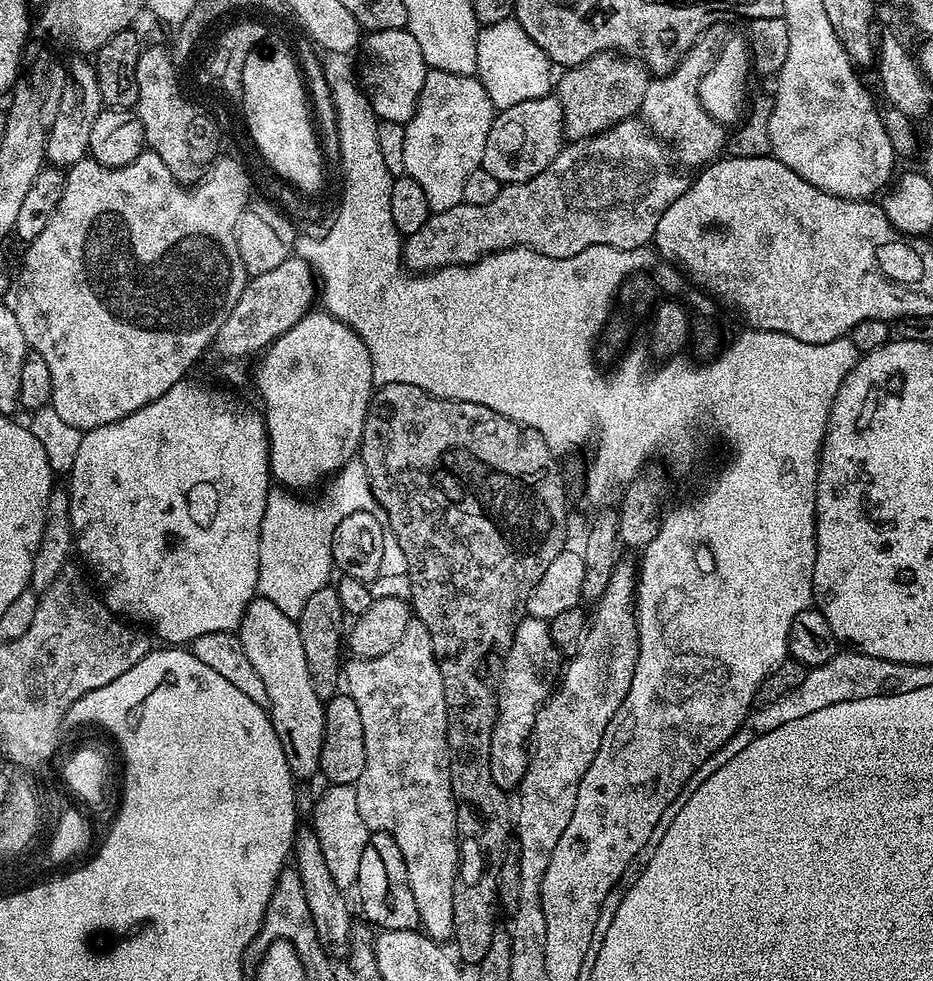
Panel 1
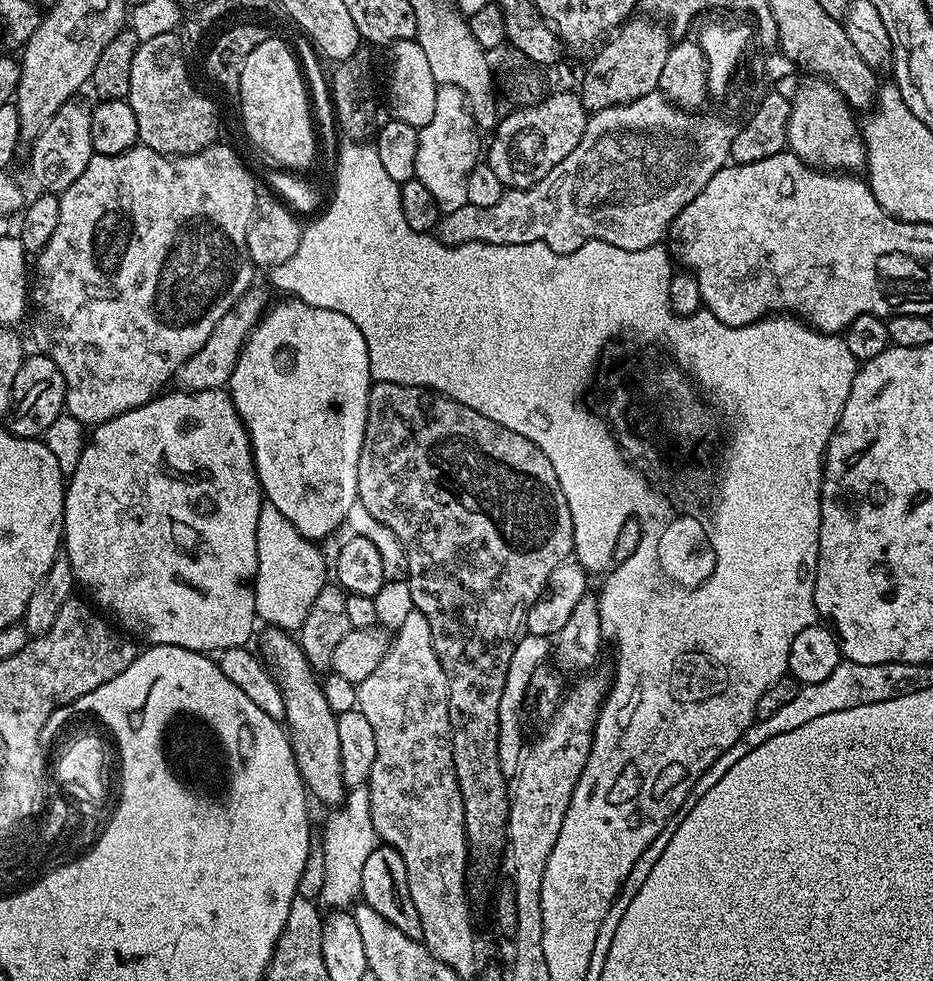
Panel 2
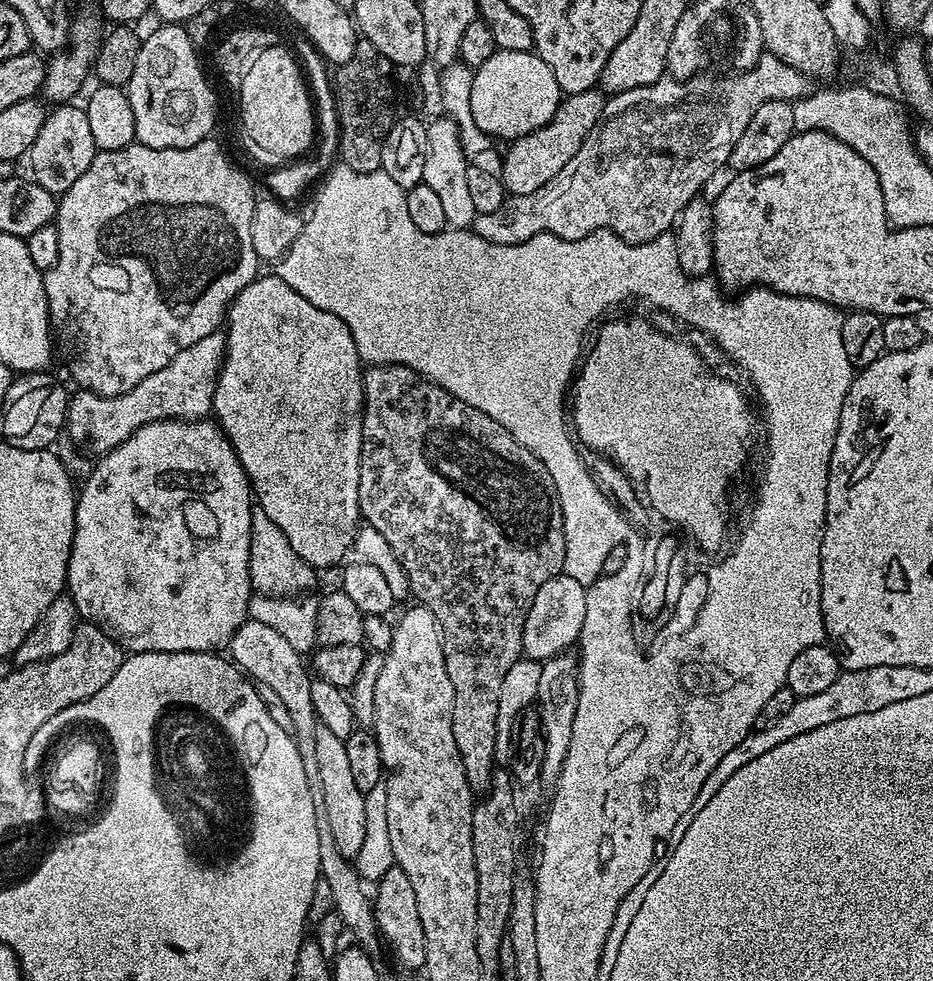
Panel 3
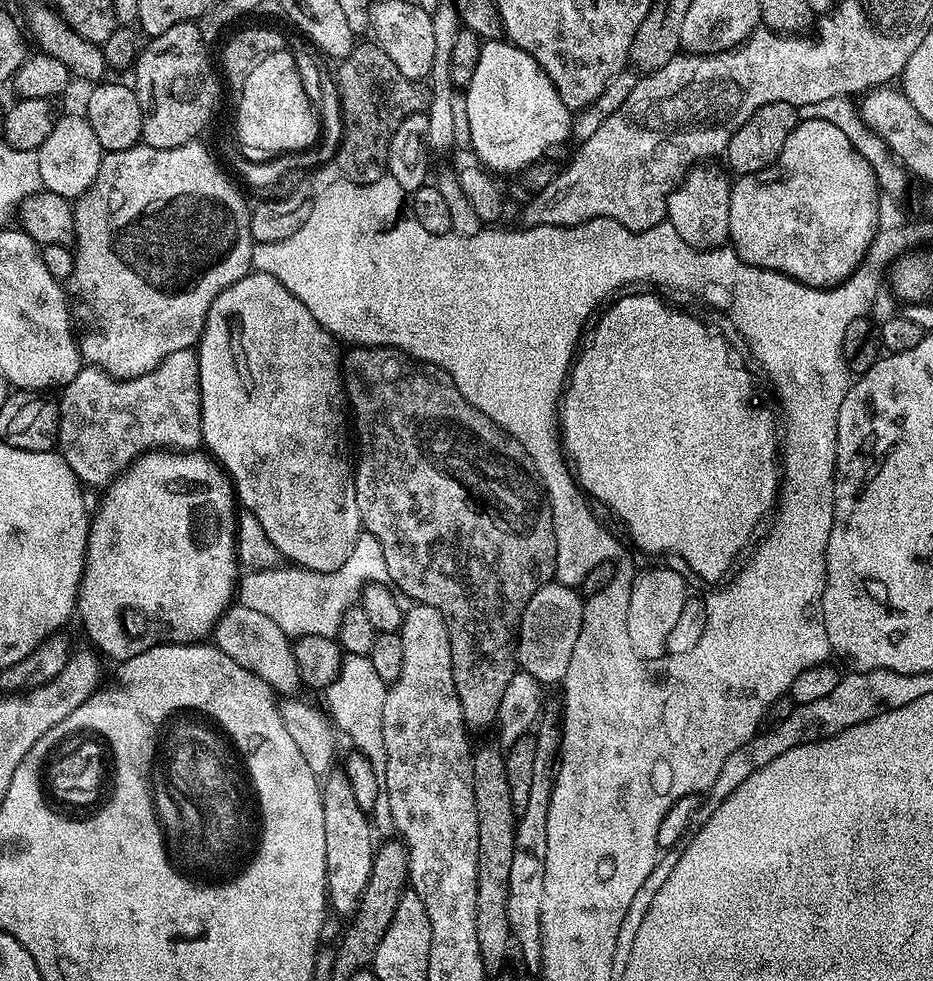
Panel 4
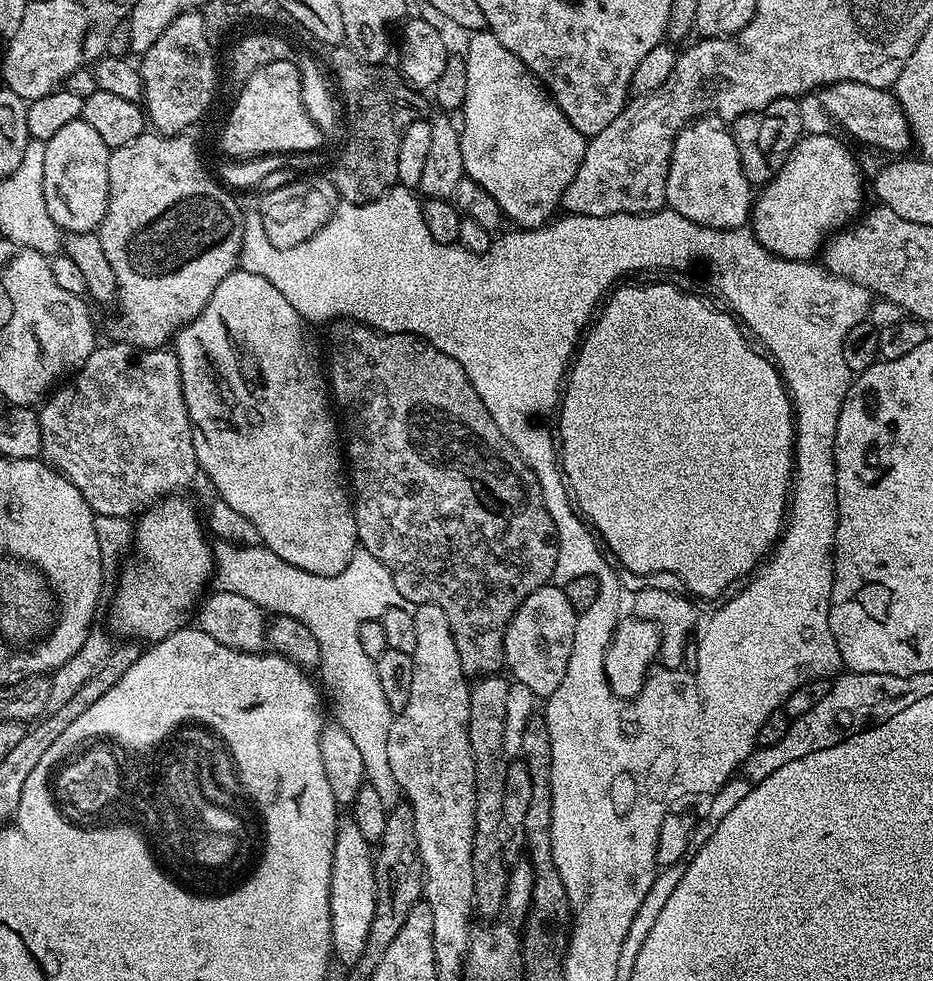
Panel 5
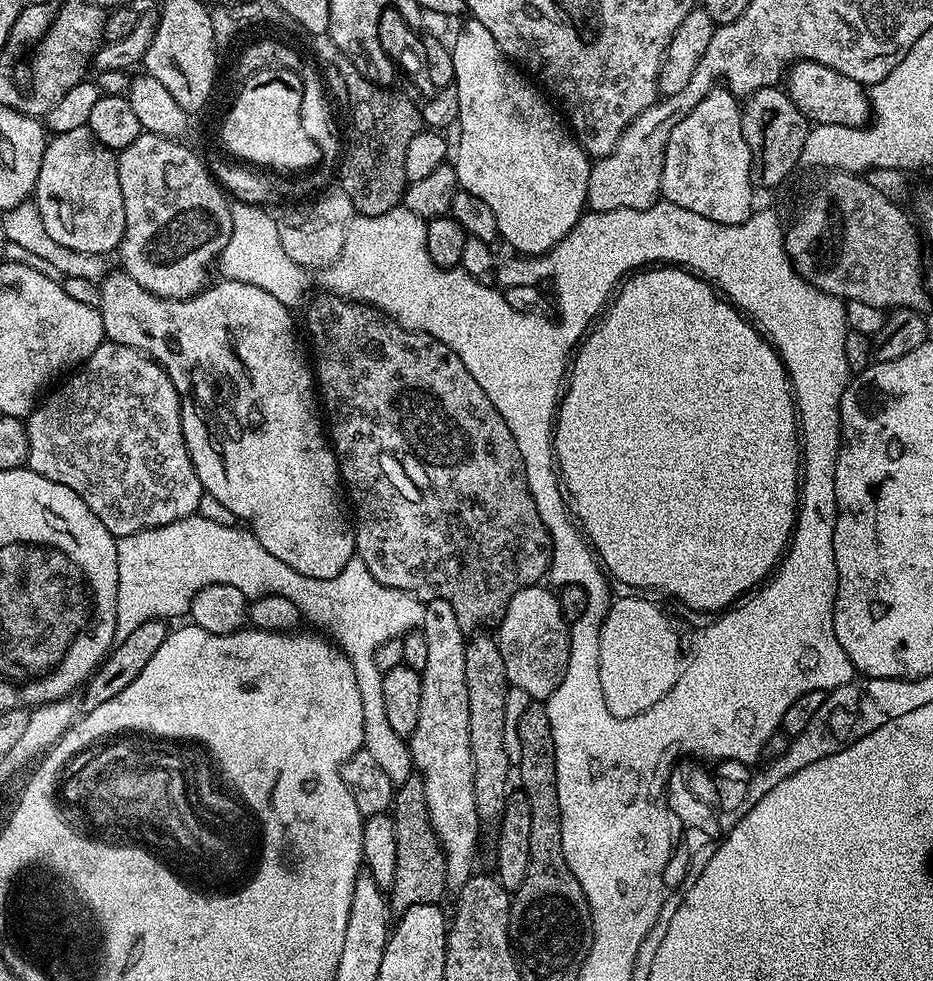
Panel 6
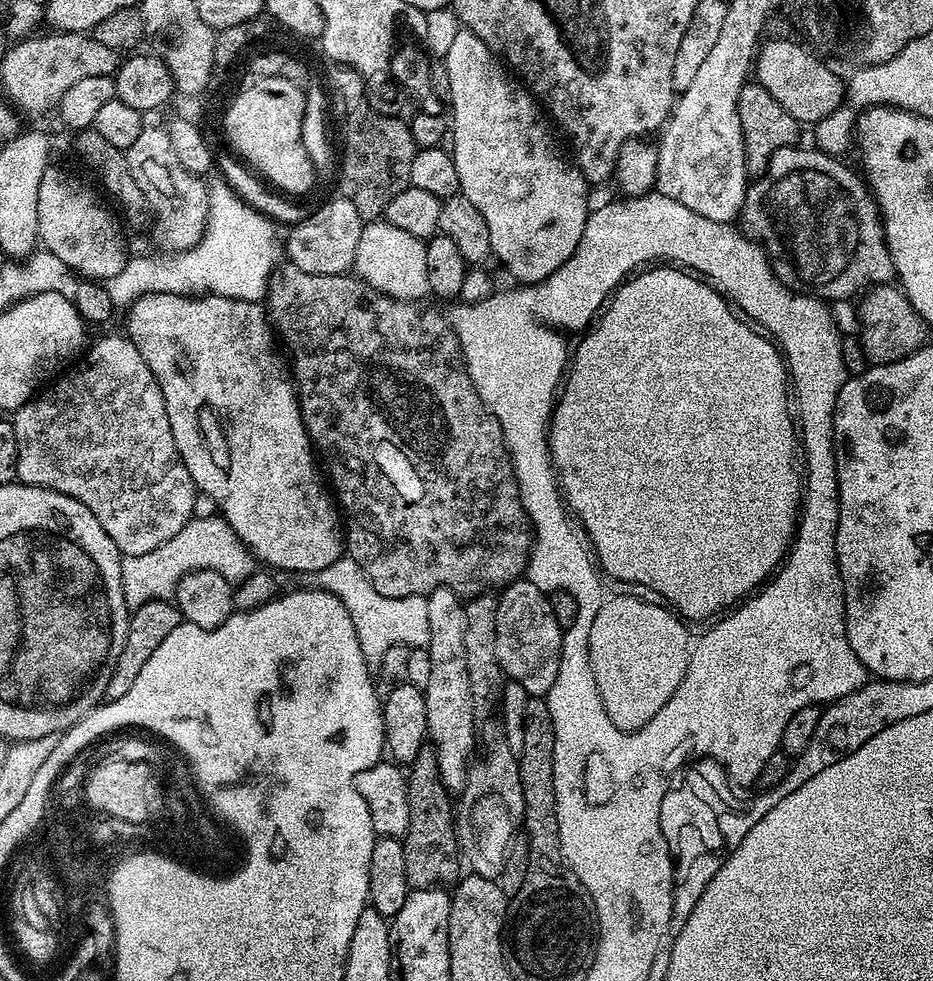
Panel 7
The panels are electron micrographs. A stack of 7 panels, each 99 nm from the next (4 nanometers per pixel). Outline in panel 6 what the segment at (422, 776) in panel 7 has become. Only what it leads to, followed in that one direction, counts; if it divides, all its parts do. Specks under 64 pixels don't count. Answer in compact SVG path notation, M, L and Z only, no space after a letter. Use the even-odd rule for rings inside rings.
M412 774L394 792L394 819L396 821L396 865L394 882L390 889L390 904L397 913L410 906L437 901L440 897L442 876L442 849L424 804L424 784L419 775Z

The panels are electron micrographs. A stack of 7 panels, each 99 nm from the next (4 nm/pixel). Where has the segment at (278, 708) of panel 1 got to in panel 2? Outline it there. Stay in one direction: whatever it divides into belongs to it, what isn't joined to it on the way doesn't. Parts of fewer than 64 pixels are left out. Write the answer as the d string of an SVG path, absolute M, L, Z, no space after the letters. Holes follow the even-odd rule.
M271 626L263 629L265 632L259 633L260 648L259 655L265 665L276 677L276 684L282 690L282 698L286 702L286 714L283 723L292 742L292 753L294 762L298 766L298 774L304 779L304 787L310 793L313 801L321 800L329 806L340 806L345 801L346 785L342 778L342 750L338 743L338 715L337 709L332 709L332 704L328 701L328 696L324 693L324 688L319 684L318 674L310 666L306 654L300 649L299 639L295 635L289 634L283 628L273 628Z

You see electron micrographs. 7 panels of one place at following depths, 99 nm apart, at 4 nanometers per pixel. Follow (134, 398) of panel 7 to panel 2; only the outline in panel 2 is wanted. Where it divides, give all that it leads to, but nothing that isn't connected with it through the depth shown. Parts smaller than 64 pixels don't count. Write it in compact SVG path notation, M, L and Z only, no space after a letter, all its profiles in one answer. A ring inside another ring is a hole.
M253 286L246 289L242 298L238 298L238 302L234 302L234 306L230 306L230 310L226 310L226 315L219 320L218 326L214 326L210 338L206 338L202 350L198 350L198 354L190 357L177 370L174 380L175 383L180 383L177 385L181 389L197 392L198 390L210 390L211 388L224 388L227 385L228 379L234 374L236 360L240 357L240 351L244 349L248 336L256 329L256 324L270 307L269 289L265 288Z

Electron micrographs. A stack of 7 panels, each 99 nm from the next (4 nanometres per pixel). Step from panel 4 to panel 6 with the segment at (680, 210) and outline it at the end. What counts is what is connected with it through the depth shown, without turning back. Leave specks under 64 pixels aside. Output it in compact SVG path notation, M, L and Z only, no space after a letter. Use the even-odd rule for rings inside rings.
M717 86L702 98L702 102L698 102L698 106L694 106L694 110L690 110L690 114L686 114L686 118L682 118L682 122L678 122L678 126L674 126L670 142L666 142L660 183L661 197L667 203L702 214L702 218L710 218L719 224L741 224L752 215L752 163L750 146L746 146L746 138L742 138L740 109L737 97L727 87Z

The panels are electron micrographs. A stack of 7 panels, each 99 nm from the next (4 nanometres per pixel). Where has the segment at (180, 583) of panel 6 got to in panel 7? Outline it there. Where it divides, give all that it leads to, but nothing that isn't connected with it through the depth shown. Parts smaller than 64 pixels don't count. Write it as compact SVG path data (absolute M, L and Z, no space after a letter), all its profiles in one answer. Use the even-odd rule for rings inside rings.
M217 514L210 518L193 518L174 534L158 550L149 550L146 554L124 556L122 566L122 594L129 609L135 610L151 600L169 600L176 595L178 582L186 574L198 570L214 570L222 574L232 585L237 585L252 572L257 571L258 561L249 552L247 546L234 534L234 530ZM341 558L326 566L326 570L309 572L306 576L307 587L319 588L321 592L334 594L346 606L362 646L362 654L369 666L379 665L382 654L390 646L411 645L413 642L426 642L430 638L430 610L424 596L403 596L386 598L374 590L367 574L350 558Z

